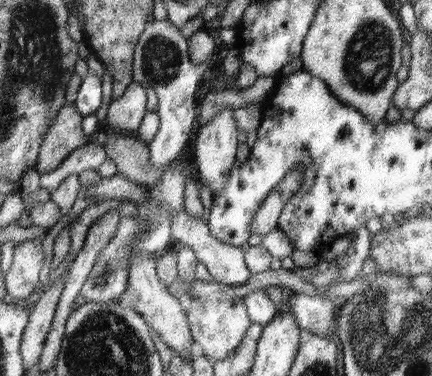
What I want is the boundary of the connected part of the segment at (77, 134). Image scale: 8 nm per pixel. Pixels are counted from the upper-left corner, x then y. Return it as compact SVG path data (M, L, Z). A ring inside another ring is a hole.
M72 105L63 106L53 126L43 138L37 170L40 175L52 173L77 148L86 146L90 136L82 128L83 116Z

